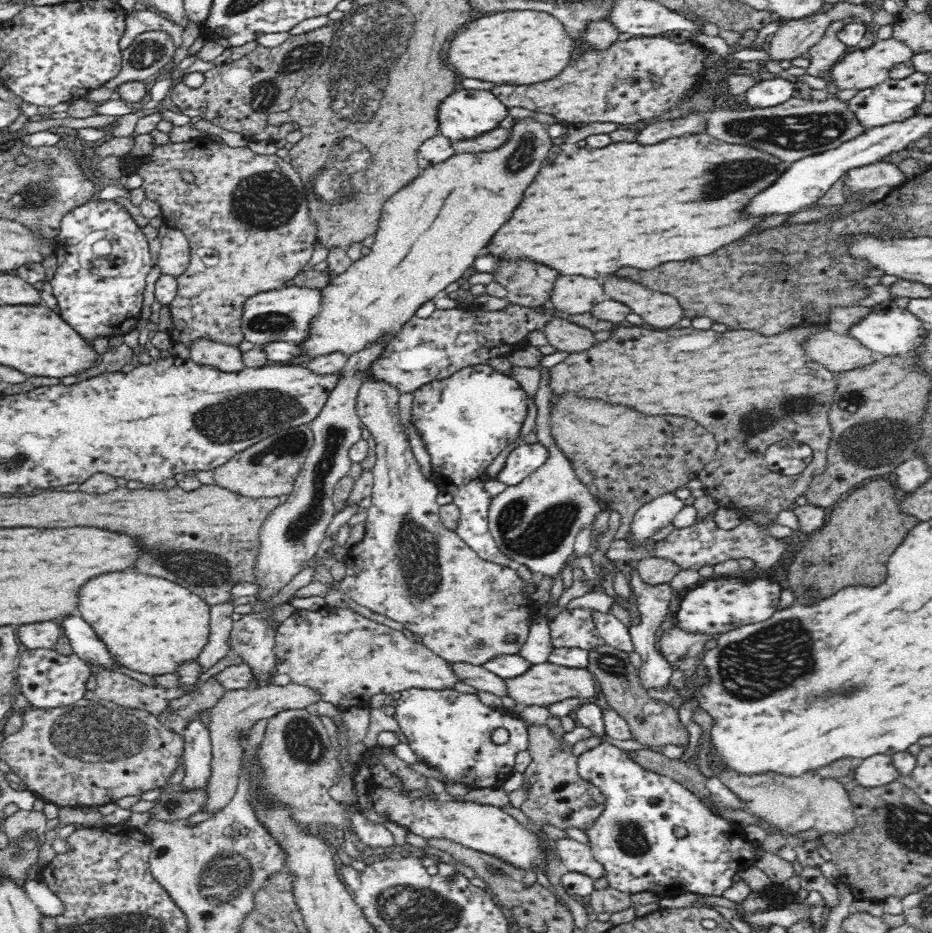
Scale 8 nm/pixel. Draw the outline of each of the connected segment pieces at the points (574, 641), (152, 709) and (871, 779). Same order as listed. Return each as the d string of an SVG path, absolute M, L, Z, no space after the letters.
M565 608L549 621L550 637L555 648L578 647L589 651L603 639L594 624L595 612L590 608Z
M108 669L99 671L96 678L94 694L97 698L126 708L140 709L154 716L164 713L169 709L170 702L188 692L188 687L144 685L134 678Z
M874 755L857 761L854 776L858 784L870 788L902 779L890 755Z

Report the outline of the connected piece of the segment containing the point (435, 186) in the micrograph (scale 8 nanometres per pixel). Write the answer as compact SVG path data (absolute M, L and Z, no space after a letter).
M531 117L516 119L515 124L510 130L512 130L512 139L508 139L508 142L506 142L502 148L498 148L498 150L494 150L494 152L478 152L478 154L456 153L452 158L448 158L448 160L424 170L422 174L418 175L418 178L414 179L414 182L407 183L402 190L395 191L393 195L388 197L386 204L383 205L381 217L377 229L374 232L374 241L372 242L370 253L354 261L346 272L337 275L326 287L322 288L324 300L322 300L321 313L318 314L316 320L313 321L313 334L308 341L299 345L303 346L305 355L310 357L310 359L314 359L322 356L322 354L334 352L334 350L344 351L351 355L354 352L358 352L358 350L362 350L368 342L378 342L378 340L384 338L386 334L393 334L393 336L398 334L400 327L406 321L410 320L410 317L415 314L424 302L434 298L436 295L441 295L449 284L456 282L468 268L473 267L476 256L480 256L480 252L492 242L494 234L502 228L502 224L506 224L506 222L512 218L512 214L514 214L514 210L518 208L518 204L522 204L526 188L528 188L528 186L534 182L534 178L538 176L538 172L540 172L540 168L542 168L542 162L546 160L546 156L548 156L549 153L548 150L553 146L548 129L544 128L542 123L539 123Z

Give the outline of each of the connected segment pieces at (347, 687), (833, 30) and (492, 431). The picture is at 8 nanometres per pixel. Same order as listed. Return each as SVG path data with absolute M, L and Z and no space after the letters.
M330 608L326 614L296 610L278 628L275 646L275 668L279 674L287 674L291 680L314 687L322 693L322 700L344 710L350 706L368 706L374 694L392 694L406 689L451 689L461 681L453 662L440 657L430 647L408 638L401 630L380 624L358 612L342 608Z
M850 16L833 21L825 28L824 36L820 38L820 42L807 52L806 56L810 58L810 65L806 68L808 76L820 76L822 72L832 69L850 52L851 48L846 46L837 35L849 23L864 24L859 16Z
M479 365L460 370L445 380L430 382L429 385L415 390L412 396L414 396L414 402L412 402L410 425L417 430L419 439L430 455L432 466L430 480L440 491L452 494L453 503L460 509L461 519L455 528L456 533L478 553L480 558L504 566L513 566L512 560L499 551L490 533L487 516L492 496L488 494L488 490L482 483L484 483L484 476L488 474L492 460L506 446L518 441L518 434L522 432L524 420L528 416L528 394L523 390L521 382L490 366Z

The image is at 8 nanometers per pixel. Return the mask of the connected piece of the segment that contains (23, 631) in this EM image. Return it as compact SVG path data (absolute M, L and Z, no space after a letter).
M42 622L42 624L26 624L19 626L18 638L22 641L24 648L47 648L54 649L58 644L64 629L60 622Z

